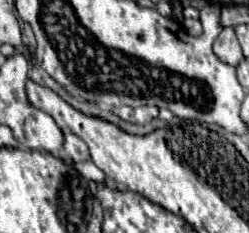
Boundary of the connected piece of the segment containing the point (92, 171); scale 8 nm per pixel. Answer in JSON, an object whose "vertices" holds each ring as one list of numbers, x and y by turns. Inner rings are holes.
{"vertices":[[67,160,85,180,93,180,97,184,105,184,105,172,101,168,97,168,91,160,89,162,73,162,73,160]]}

